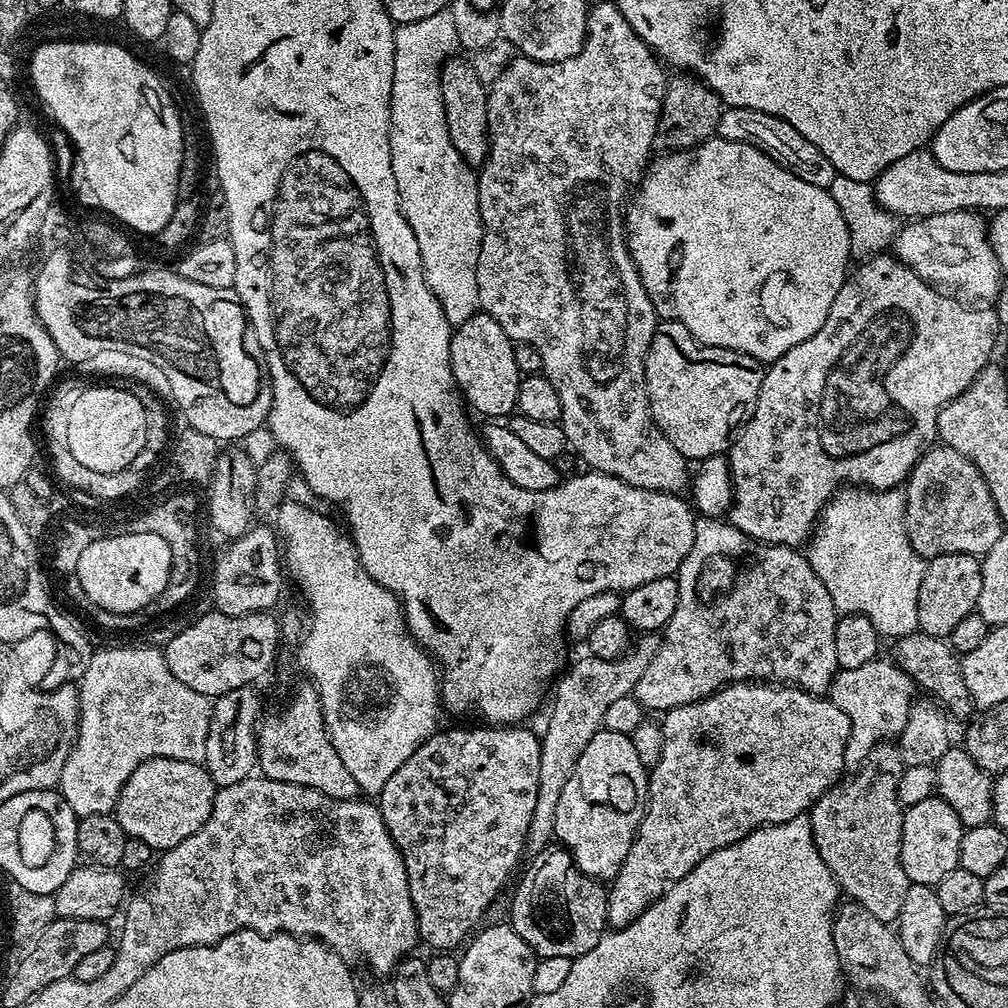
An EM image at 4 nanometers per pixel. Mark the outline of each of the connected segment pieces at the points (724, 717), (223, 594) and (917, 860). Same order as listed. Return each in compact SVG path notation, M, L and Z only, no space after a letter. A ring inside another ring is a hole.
M745 682L743 684L728 684L719 688L714 694L702 698L698 702L683 704L663 713L662 716L662 754L658 762L648 773L648 802L644 810L644 817L640 820L640 828L636 832L634 842L618 870L618 874L610 882L608 888L608 923L612 928L625 928L633 924L649 906L663 896L672 885L676 884L698 862L705 860L714 850L723 848L725 844L733 844L756 828L764 828L767 824L781 824L795 816L805 815L816 801L821 800L826 793L840 783L845 775L844 755L846 742L850 738L850 718L838 710L831 699L816 696L813 692L804 692L801 688L790 684L773 684L771 682Z
M271 527L268 528L249 528L247 532L235 537L229 543L232 545L217 558L216 565L212 568L212 600L216 603L213 604L215 611L227 616L245 616L254 609L257 612L275 609L275 604L280 600L282 554L278 549L277 533ZM244 592L252 592L252 596L244 596Z
M930 795L922 801L904 808L902 822L902 870L906 870L909 881L914 884L935 885L960 867L958 850L962 846L965 827L958 814L941 796Z

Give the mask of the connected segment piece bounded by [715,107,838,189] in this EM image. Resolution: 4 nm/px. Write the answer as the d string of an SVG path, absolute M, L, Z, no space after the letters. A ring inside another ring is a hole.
M725 107L718 120L715 135L720 136L723 140L734 142L749 142L751 138L777 164L791 170L795 176L802 178L802 182L810 182L810 186L829 189L832 181L838 175L834 166L830 166L830 158L826 158L826 154L822 154L822 150L818 150L814 142L802 138L802 134L798 134L798 130L790 126L790 122L777 116L762 114L758 110Z

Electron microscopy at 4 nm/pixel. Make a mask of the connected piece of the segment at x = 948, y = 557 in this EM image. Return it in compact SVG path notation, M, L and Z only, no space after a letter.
M942 554L924 565L922 586L918 590L918 629L941 638L951 637L954 626L976 611L978 594L982 594L980 560L970 554Z

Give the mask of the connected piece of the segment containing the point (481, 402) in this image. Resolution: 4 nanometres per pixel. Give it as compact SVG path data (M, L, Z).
M483 310L477 311L476 315L466 322L455 325L450 342L452 376L456 380L457 389L466 401L467 407L471 411L473 408L474 411L488 416L484 418L504 418L500 416L507 417L515 409L521 375L518 366L514 363L513 343L513 340L506 334L506 330L502 330L502 326L498 326L498 322L494 322L494 318Z

